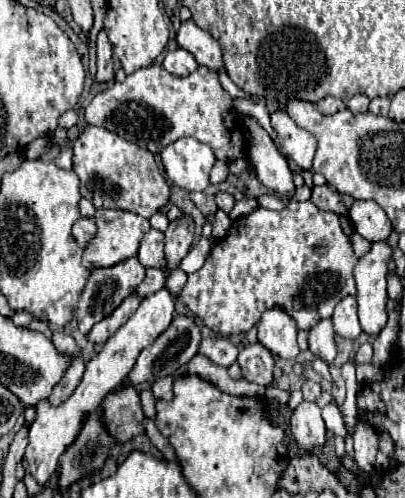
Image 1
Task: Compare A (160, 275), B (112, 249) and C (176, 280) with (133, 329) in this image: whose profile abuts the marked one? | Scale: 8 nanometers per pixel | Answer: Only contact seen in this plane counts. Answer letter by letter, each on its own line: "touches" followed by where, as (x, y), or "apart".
A: touches (154, 292)
B: apart
C: touches (169, 291)

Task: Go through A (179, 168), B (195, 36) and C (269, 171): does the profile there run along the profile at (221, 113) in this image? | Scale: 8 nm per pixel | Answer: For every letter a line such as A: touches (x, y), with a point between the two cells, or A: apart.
A: touches (183, 137)
B: touches (208, 68)
C: touches (246, 140)

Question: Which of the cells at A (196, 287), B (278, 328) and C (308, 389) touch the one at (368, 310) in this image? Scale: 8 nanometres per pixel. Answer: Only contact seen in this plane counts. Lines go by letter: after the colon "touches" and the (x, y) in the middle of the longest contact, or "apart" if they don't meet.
A: touches (355, 286)
B: apart
C: apart

